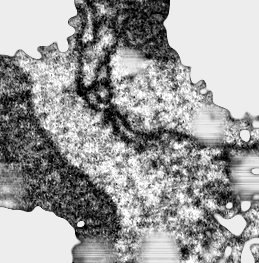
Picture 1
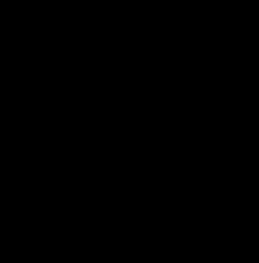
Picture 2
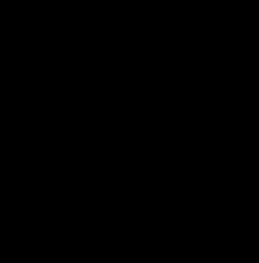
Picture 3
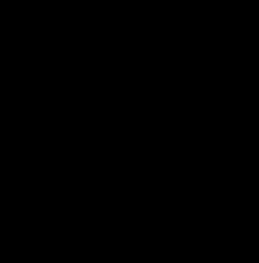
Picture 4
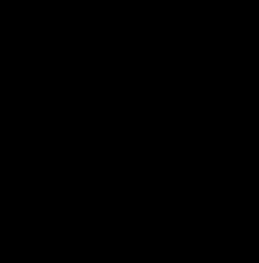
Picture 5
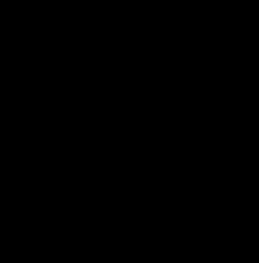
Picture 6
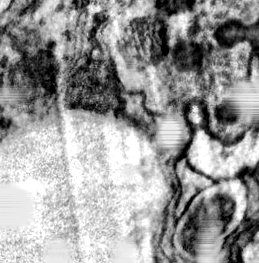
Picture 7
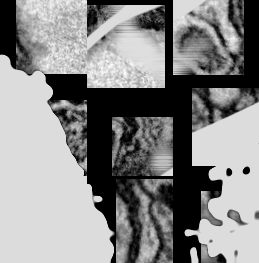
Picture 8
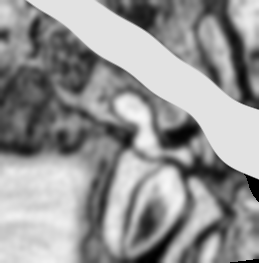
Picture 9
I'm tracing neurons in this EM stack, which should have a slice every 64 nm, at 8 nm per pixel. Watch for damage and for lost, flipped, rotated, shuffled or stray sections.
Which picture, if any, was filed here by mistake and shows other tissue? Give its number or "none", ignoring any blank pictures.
1

